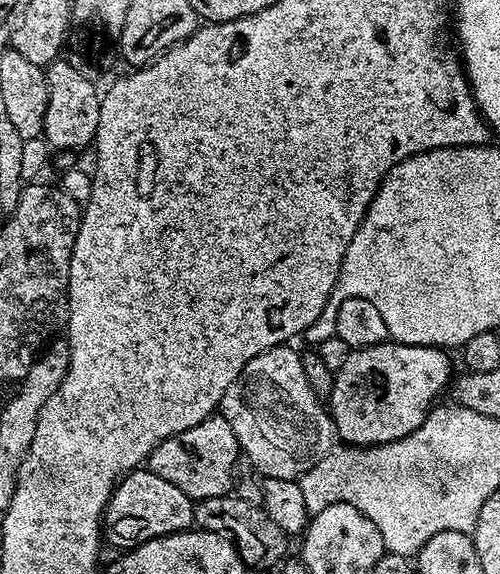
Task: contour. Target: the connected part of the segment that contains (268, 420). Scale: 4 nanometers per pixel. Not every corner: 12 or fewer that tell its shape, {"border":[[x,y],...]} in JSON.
{"border":[[270,346],[219,410],[263,478],[333,445],[300,351]]}

